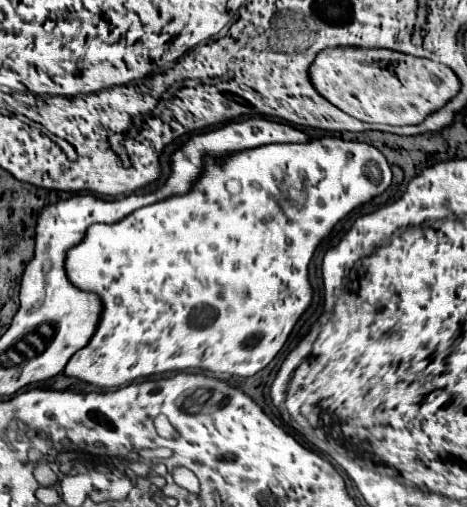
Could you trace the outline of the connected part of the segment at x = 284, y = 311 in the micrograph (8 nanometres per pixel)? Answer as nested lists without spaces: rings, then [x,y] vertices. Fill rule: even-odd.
[[[321,137],[321,139],[311,139],[311,143],[304,144],[269,144],[265,147],[241,151],[223,161],[207,159],[205,171],[189,195],[179,195],[173,199],[165,199],[161,203],[141,207],[129,217],[125,217],[123,221],[113,223],[113,225],[101,225],[101,223],[91,225],[85,239],[73,249],[69,249],[67,259],[65,259],[65,269],[67,269],[69,281],[75,287],[83,291],[93,291],[101,297],[103,313],[101,313],[99,327],[95,335],[91,337],[91,341],[69,359],[65,367],[65,375],[93,383],[97,387],[109,387],[109,389],[117,389],[125,383],[145,379],[149,375],[163,373],[163,371],[203,369],[211,373],[229,373],[229,375],[239,375],[239,377],[255,375],[265,365],[253,365],[253,355],[277,355],[283,349],[293,325],[297,323],[297,319],[303,315],[303,311],[311,303],[313,289],[307,279],[307,265],[319,241],[327,237],[333,225],[339,219],[343,219],[351,209],[381,195],[389,185],[391,185],[391,167],[379,149],[375,149],[373,145],[361,143],[361,141]],[[279,273],[283,273],[283,289],[279,289]],[[201,283],[207,283],[207,289],[203,289],[203,313],[201,313]],[[187,313],[193,313],[193,317],[203,315],[203,319],[197,319],[197,323],[193,325],[189,323],[189,329],[187,329]]]

